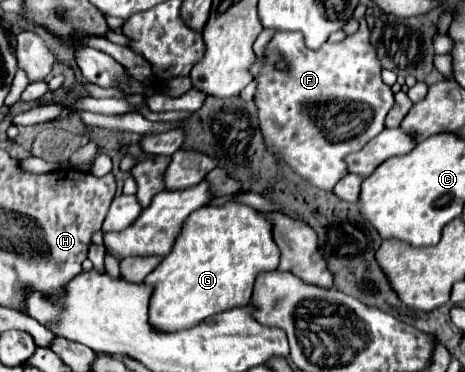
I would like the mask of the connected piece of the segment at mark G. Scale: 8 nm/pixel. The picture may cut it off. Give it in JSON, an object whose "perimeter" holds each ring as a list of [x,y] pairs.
{"perimeter":[[[239,201],[197,209],[187,217],[173,251],[145,277],[155,289],[149,307],[151,325],[159,331],[181,331],[227,309],[249,305],[257,275],[275,271],[279,255],[271,223],[257,209]]]}

